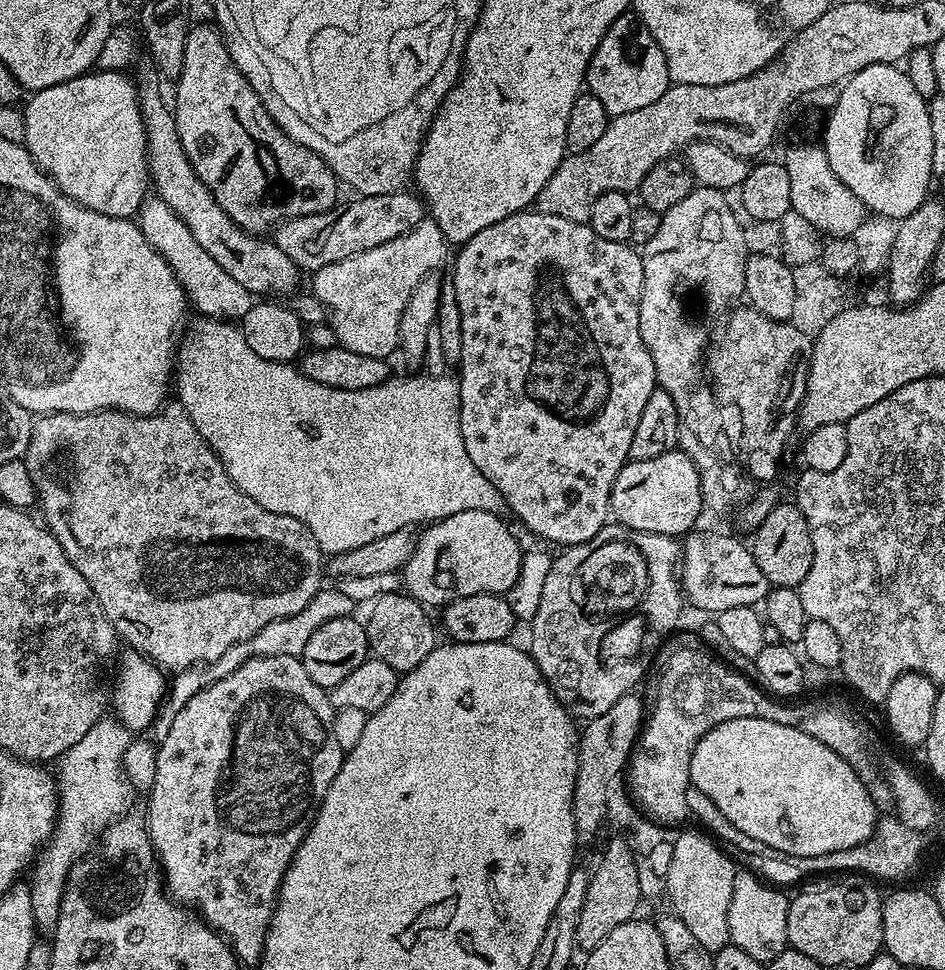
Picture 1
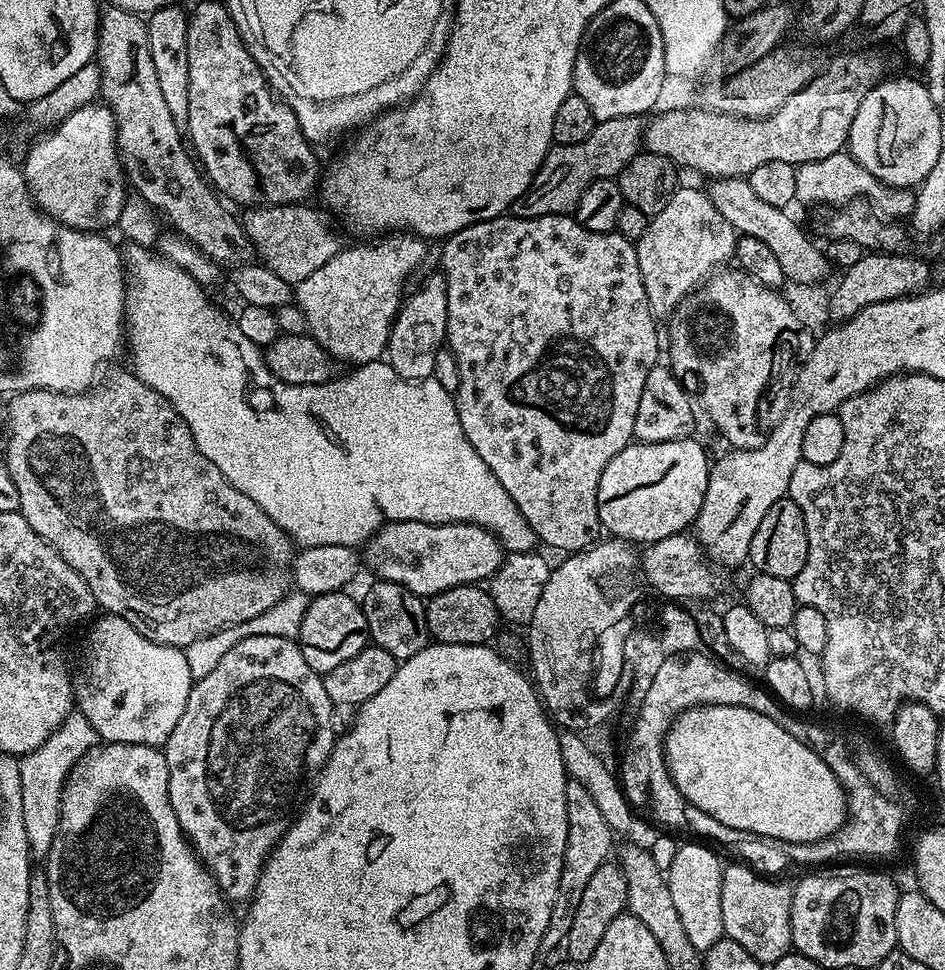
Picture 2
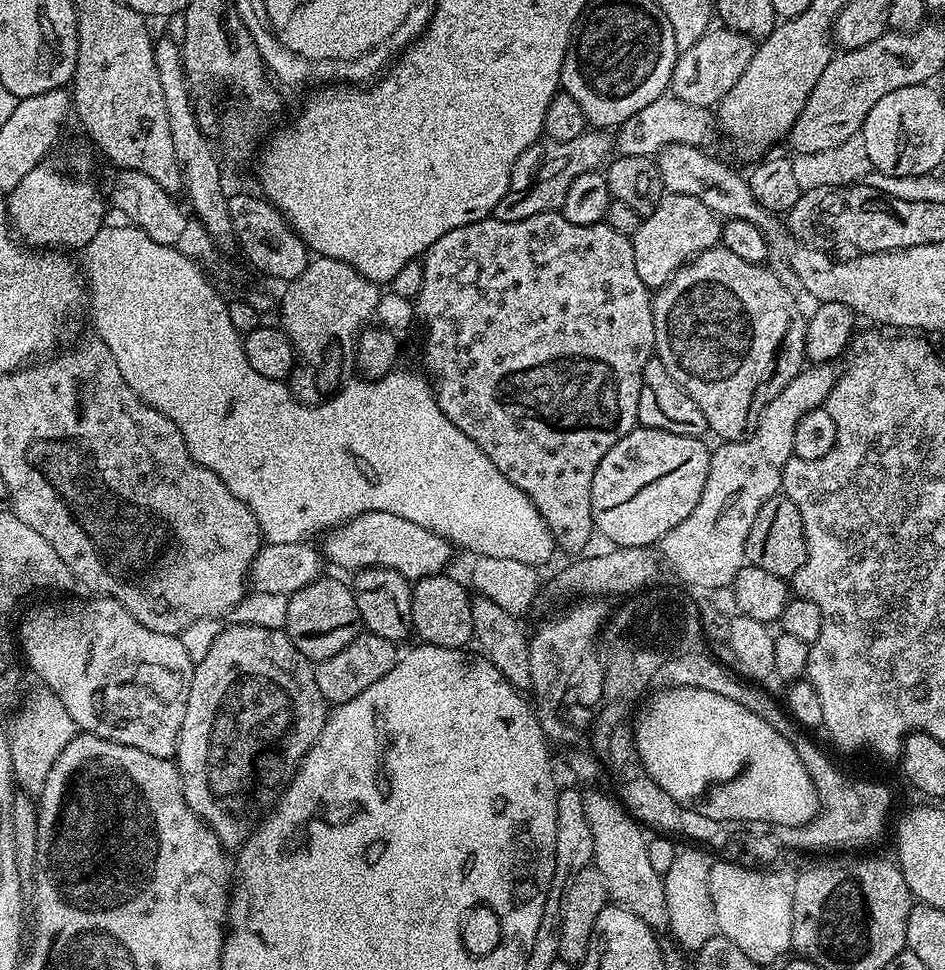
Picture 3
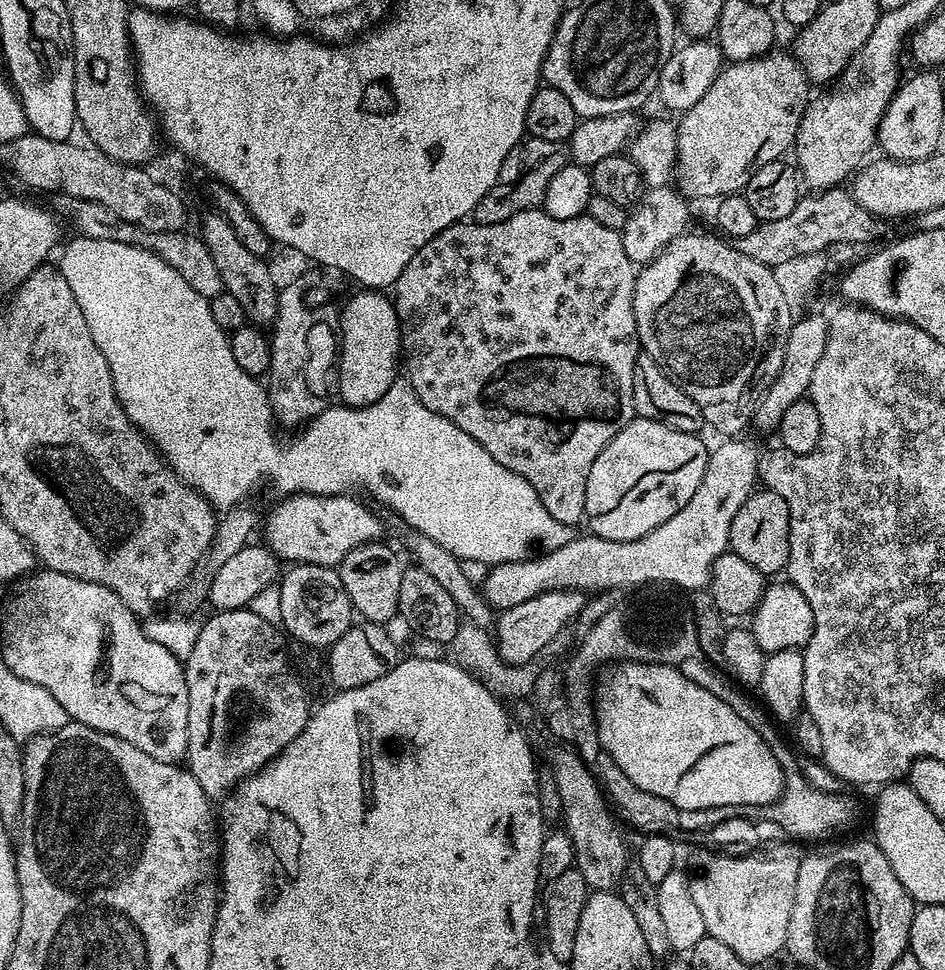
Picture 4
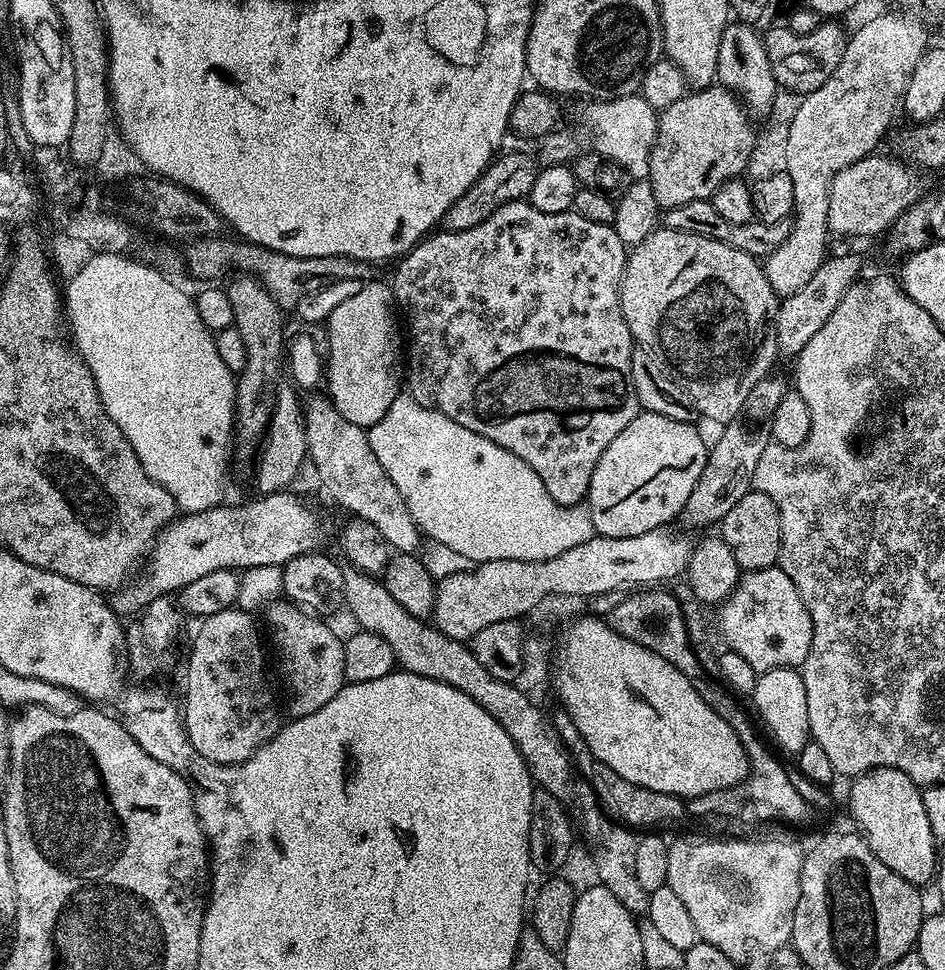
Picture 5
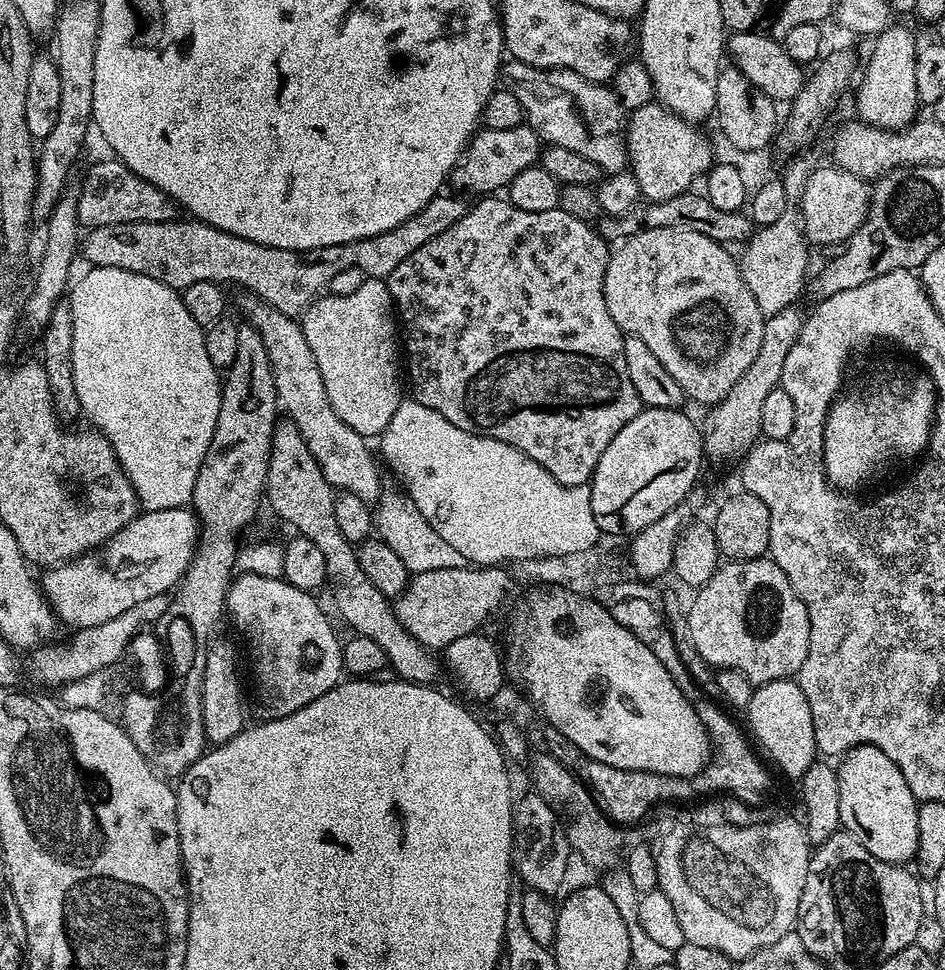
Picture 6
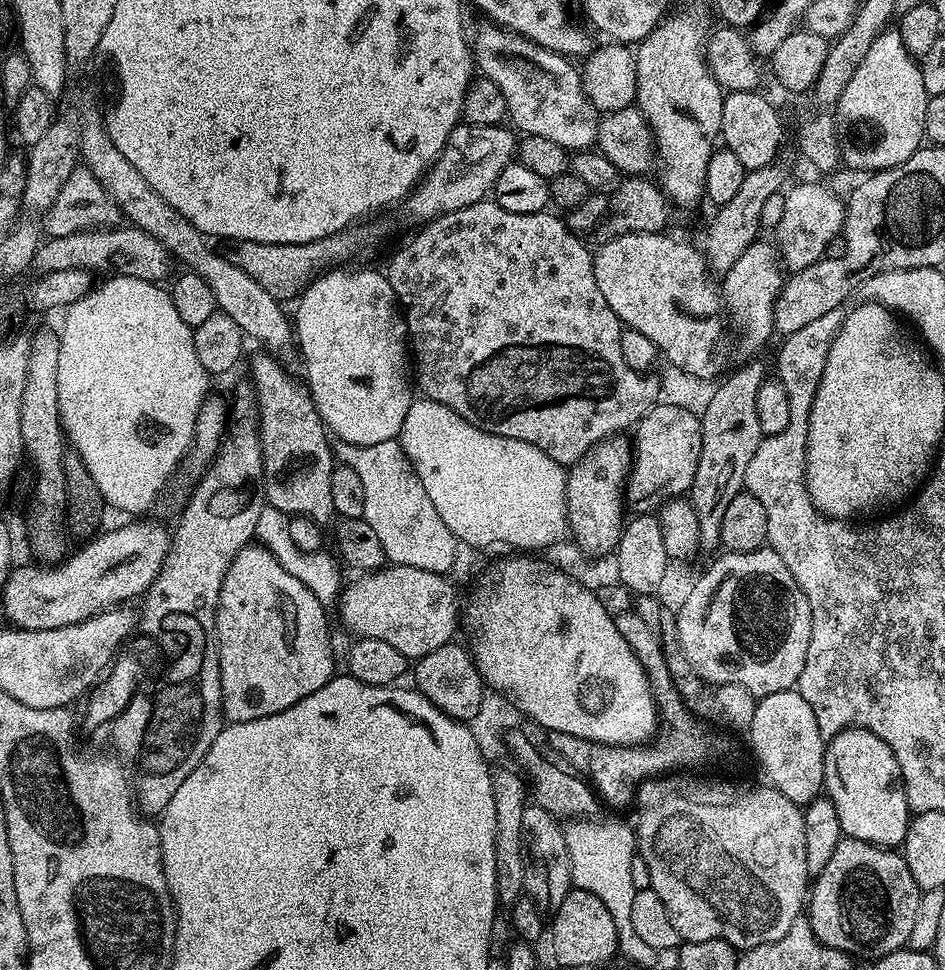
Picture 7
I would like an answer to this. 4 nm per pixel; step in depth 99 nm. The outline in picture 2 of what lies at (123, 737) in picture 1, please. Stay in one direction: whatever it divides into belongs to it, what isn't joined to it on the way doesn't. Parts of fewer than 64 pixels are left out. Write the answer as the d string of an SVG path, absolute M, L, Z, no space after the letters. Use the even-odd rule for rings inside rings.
M74 710L62 722L62 726L58 726L58 730L54 730L54 734L50 738L46 738L46 742L42 742L42 746L38 746L38 750L27 752L24 756L19 757L20 777L22 778L22 814L24 815L28 847L33 857L47 857L49 850L52 849L52 843L60 825L60 799L64 793L64 783L72 775L73 766L90 749L97 747L97 744L98 737L94 726L90 726L90 722L86 722L86 718L79 710Z

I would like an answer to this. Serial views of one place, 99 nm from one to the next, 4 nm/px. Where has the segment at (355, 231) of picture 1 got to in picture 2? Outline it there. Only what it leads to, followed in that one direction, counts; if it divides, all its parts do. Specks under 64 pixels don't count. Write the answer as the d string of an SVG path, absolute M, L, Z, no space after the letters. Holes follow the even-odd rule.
M308 204L257 205L242 216L244 233L255 255L279 278L290 285L298 285L334 257L342 243L331 220Z

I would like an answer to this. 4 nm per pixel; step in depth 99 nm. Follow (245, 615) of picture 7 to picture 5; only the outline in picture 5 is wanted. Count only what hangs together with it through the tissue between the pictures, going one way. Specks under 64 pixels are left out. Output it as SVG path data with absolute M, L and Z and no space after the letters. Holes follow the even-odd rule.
M276 598L267 605L268 628L276 639L276 652L280 655L280 672L288 683L289 717L314 714L321 706L326 706L330 698L338 694L346 683L342 654L344 640L336 637L336 632L321 617L304 612L284 598Z

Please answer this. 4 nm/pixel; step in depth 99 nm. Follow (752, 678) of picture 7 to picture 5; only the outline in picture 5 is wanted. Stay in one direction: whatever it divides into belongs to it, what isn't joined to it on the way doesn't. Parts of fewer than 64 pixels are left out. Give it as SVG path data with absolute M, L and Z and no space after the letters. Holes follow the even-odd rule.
M779 566L744 572L736 587L724 597L718 611L720 611L720 632L724 635L725 642L728 643L725 645L731 651L742 654L742 658L746 658L746 662L750 662L750 666L754 666L756 673L775 668L799 669L803 665L812 641L810 614L798 594L794 582L790 582L790 578Z

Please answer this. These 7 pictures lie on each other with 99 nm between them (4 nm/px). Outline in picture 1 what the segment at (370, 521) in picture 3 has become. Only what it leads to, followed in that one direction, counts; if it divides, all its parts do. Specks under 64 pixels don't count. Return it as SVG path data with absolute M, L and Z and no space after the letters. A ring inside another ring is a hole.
M466 510L429 523L425 532L415 537L412 553L402 569L407 595L425 606L443 606L470 594L507 594L520 578L522 549L500 518L495 512Z

